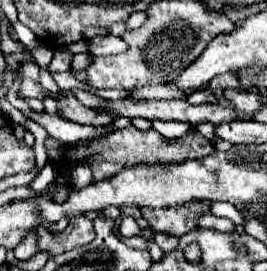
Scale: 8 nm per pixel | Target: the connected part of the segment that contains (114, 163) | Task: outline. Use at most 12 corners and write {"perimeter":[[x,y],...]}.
{"perimeter":[[128,126],[60,148],[58,168],[84,164],[92,182],[124,168],[172,166],[216,148],[196,128],[168,140]]}

